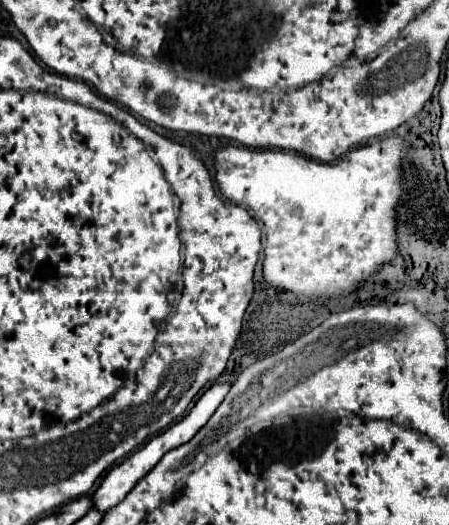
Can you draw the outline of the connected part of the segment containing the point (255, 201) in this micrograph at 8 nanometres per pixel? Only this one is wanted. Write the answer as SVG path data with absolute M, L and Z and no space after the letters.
M388 136L384 140L374 140L372 144L354 148L350 154L334 160L334 162L320 162L320 160L312 160L306 158L297 152L282 149L250 150L250 148L241 145L226 145L220 150L214 152L214 166L216 166L216 182L222 190L222 194L242 206L250 206L250 210L254 210L256 218L260 218L266 226L266 248L264 248L264 264L262 264L262 276L264 280L274 288L274 290L282 290L282 292L294 292L294 294L302 294L302 296L324 296L324 298L338 298L338 296L348 296L352 292L356 292L362 282L366 282L370 276L374 276L386 262L390 262L396 256L396 208L402 200L404 188L402 188L402 162L404 158L410 154L412 144L406 142L402 136Z

